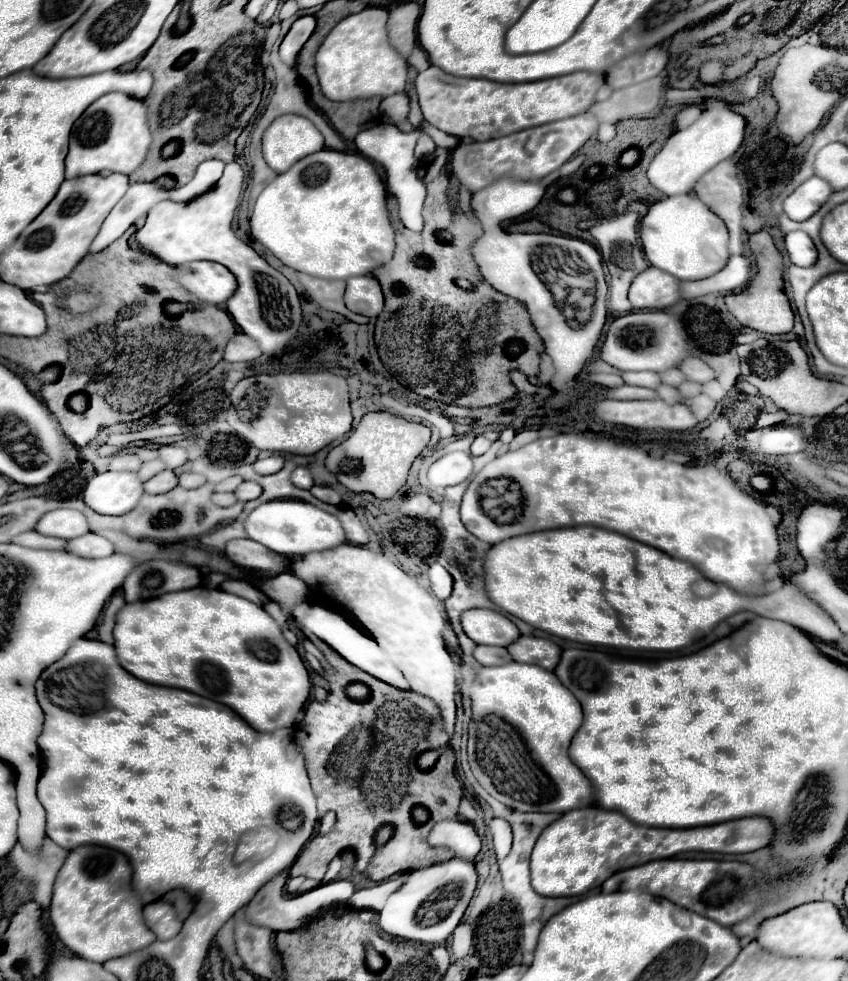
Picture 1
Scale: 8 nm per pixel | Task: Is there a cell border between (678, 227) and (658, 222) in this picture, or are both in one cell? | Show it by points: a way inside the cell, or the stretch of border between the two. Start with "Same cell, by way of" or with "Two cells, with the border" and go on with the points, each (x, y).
Same cell, by way of (668, 227)

